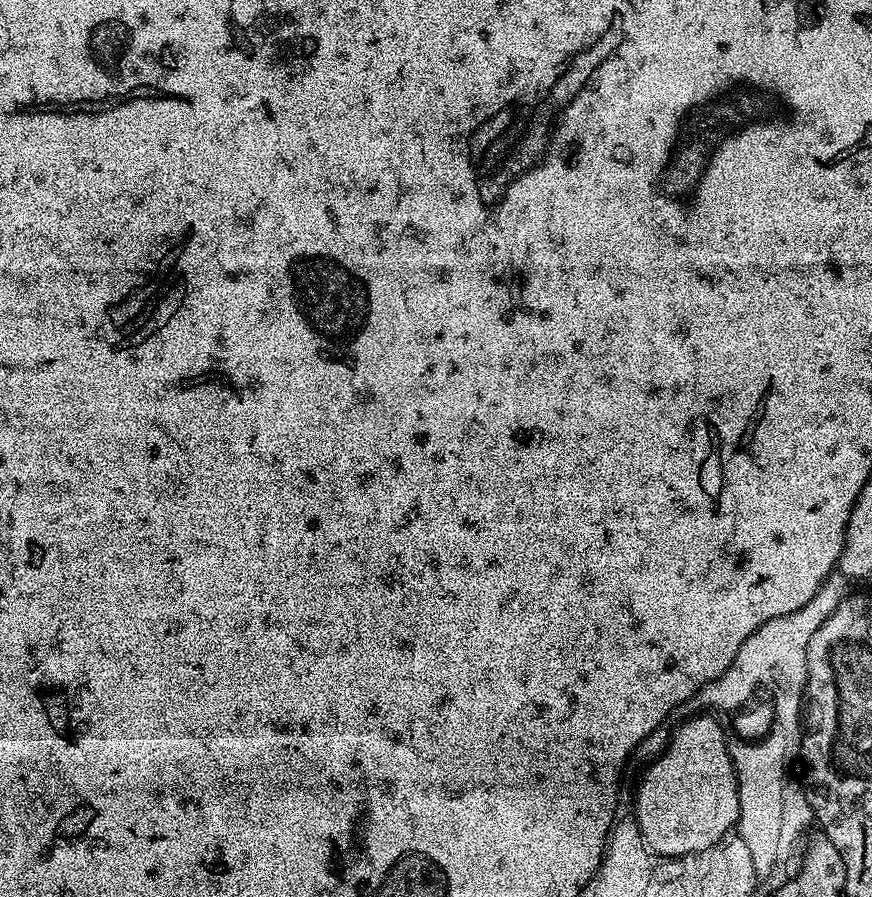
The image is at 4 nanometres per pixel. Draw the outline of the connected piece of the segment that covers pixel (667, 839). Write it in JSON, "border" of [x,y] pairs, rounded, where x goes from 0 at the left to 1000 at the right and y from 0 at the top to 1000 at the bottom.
{"border":[[[808,798],[797,806],[782,805],[761,841],[742,858],[740,865],[737,862],[731,877],[727,909],[740,942],[753,954],[798,953],[827,940],[845,920],[849,912],[849,880],[844,855],[837,849],[829,821],[830,810],[825,803]]]}

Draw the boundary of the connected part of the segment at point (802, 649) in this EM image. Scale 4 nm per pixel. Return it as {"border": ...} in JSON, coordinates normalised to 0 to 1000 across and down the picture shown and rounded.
{"border":[[[962,635],[955,637],[953,642],[945,645],[938,662],[933,662],[933,667],[929,667],[929,671],[924,671],[920,680],[915,680],[911,687],[888,689],[858,711],[849,722],[849,728],[844,730],[844,740],[857,741],[860,737],[860,740],[876,740],[876,745],[903,742],[904,754],[913,754],[913,758],[908,758],[908,771],[913,771],[913,767],[922,767],[927,759],[929,711],[933,702],[938,702],[938,698],[943,698],[943,693],[947,693],[947,689],[952,689],[959,677],[975,663],[972,654],[975,654],[972,643],[966,641]]]}

